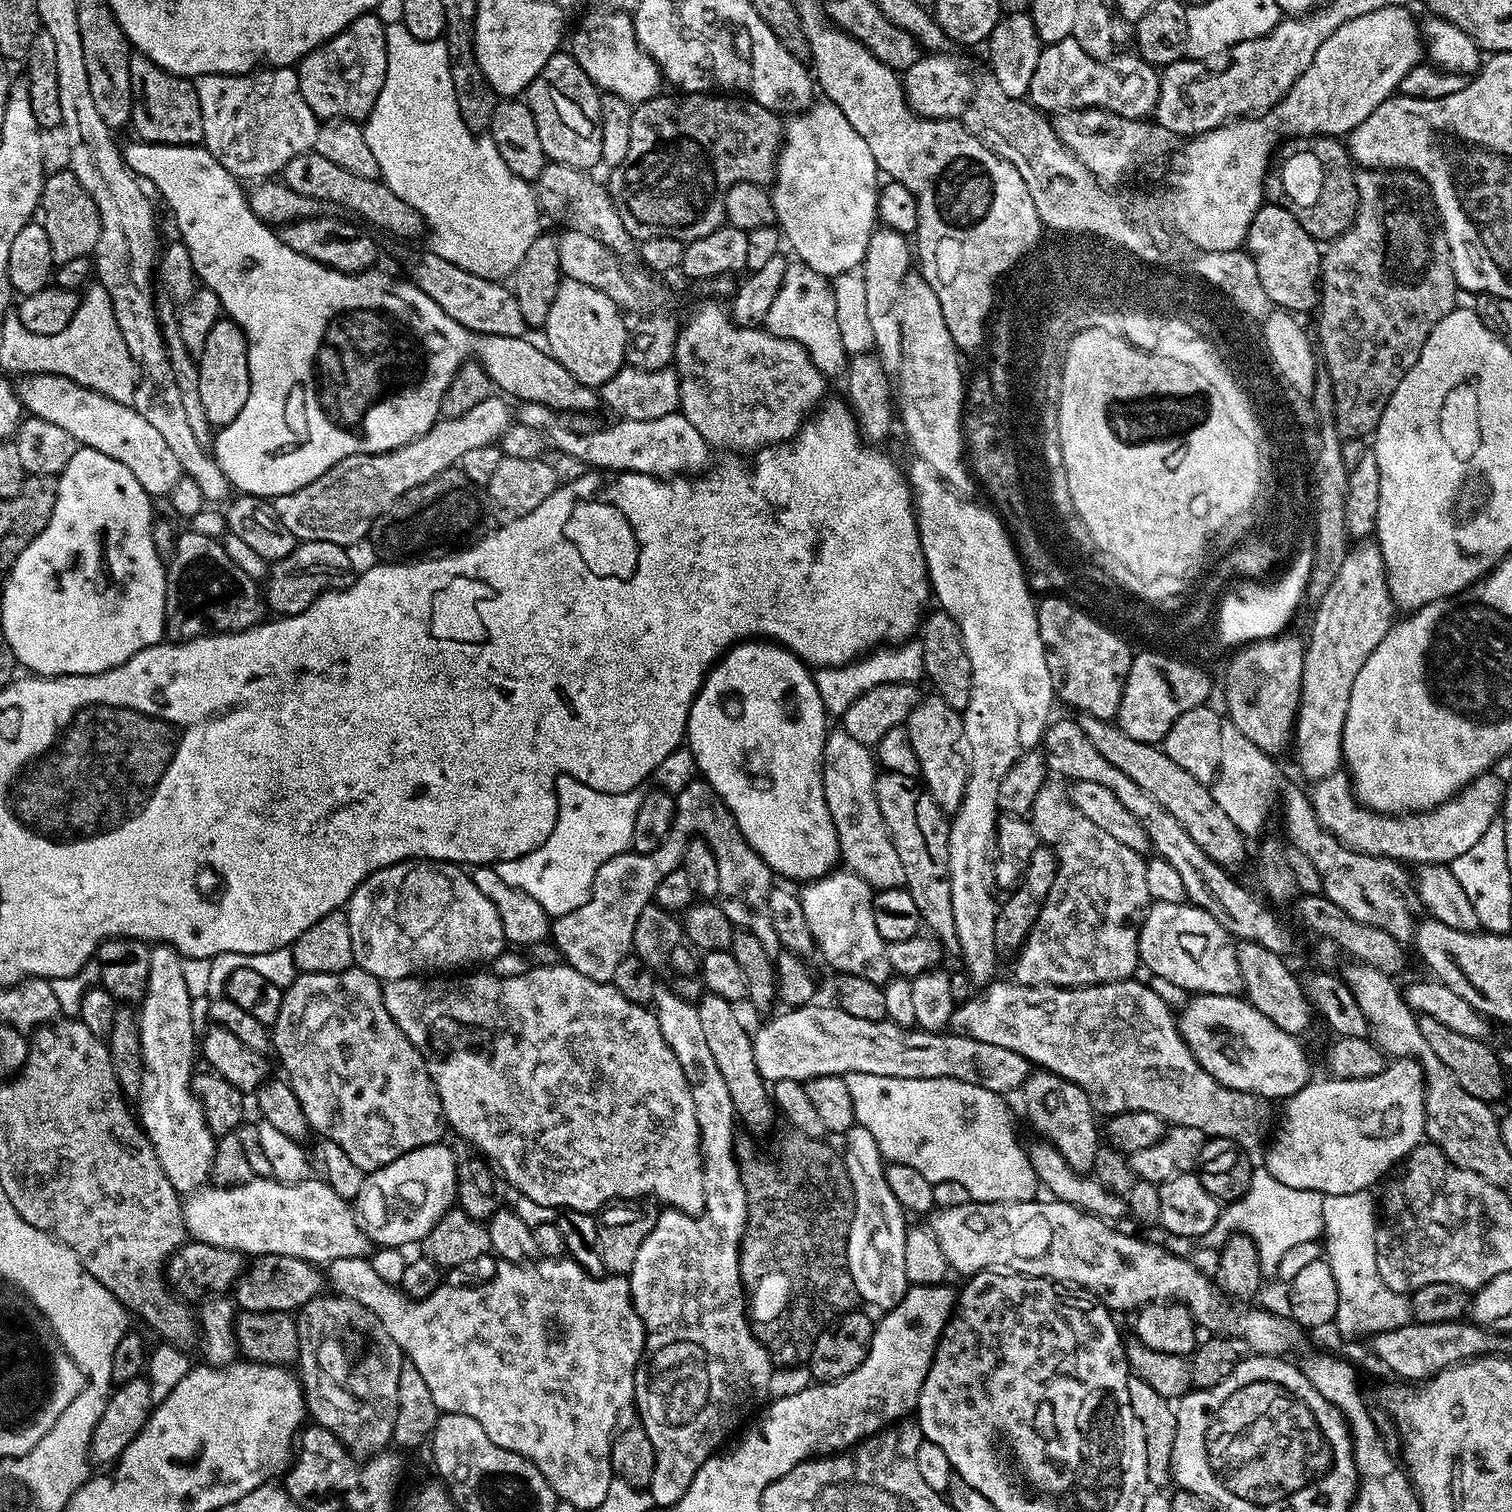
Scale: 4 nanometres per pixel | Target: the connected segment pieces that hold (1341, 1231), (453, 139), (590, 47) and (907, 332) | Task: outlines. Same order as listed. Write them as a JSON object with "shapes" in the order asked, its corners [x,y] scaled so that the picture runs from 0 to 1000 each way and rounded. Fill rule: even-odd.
{"shapes":[[[[907,788],[893,790],[882,790],[876,791],[874,795],[874,828],[878,834],[880,840],[882,840],[882,848],[885,848],[885,869],[882,874],[889,884],[903,884],[907,885],[913,881],[919,881],[932,875],[934,873],[933,860],[929,855],[919,853],[917,848],[914,848],[914,843],[911,843],[911,832],[910,831],[910,815],[911,814],[911,796],[907,794]]],[[[266,15],[255,15],[254,22],[255,22],[255,54],[253,57],[253,62],[250,62],[250,67],[247,67],[247,73],[244,75],[243,79],[240,80],[239,84],[242,91],[242,95],[245,97],[245,100],[247,102],[247,105],[250,107],[251,113],[251,118],[266,134],[274,136],[278,144],[280,145],[283,156],[282,166],[286,167],[290,171],[295,171],[295,173],[300,173],[306,179],[311,179],[311,181],[316,181],[322,185],[333,186],[333,183],[338,183],[341,181],[343,173],[345,173],[348,165],[351,165],[351,160],[353,160],[354,156],[358,155],[357,145],[358,141],[354,131],[354,125],[350,120],[343,118],[335,107],[332,107],[332,102],[329,102],[329,97],[327,97],[325,89],[315,89],[312,87],[306,81],[306,75],[303,73],[303,65],[300,65],[300,54],[298,52],[298,36],[296,29],[294,26],[277,26],[269,20]]],[[[413,7],[401,7],[390,9],[382,17],[381,22],[379,24],[378,22],[377,34],[382,44],[388,46],[388,49],[394,54],[397,62],[411,65],[419,70],[437,63],[437,45],[423,32],[418,17],[418,11]]],[[[601,181],[597,185],[597,194],[595,195],[595,204],[594,205],[594,213],[597,216],[597,239],[595,240],[595,245],[594,247],[594,276],[598,279],[598,283],[601,287],[601,292],[606,298],[605,301],[610,306],[614,307],[618,312],[627,319],[627,322],[633,324],[640,324],[643,320],[643,317],[640,315],[641,305],[639,304],[639,292],[638,290],[638,284],[636,278],[638,276],[638,265],[639,264],[639,251],[638,254],[638,246],[635,244],[635,237],[636,233],[632,229],[631,224],[628,224],[628,218],[626,218],[626,210],[623,210],[623,202],[620,202],[620,197],[618,195],[618,192],[615,192],[614,187],[608,183],[608,181]]]]}

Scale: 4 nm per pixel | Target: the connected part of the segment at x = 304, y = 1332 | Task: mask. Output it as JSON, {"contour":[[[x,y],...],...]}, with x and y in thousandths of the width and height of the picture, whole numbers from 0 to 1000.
{"contour":[[[222,856],[210,856],[205,861],[200,862],[195,868],[195,871],[196,879],[197,880],[197,890],[198,891],[197,912],[201,919],[201,927],[203,936],[208,941],[212,942],[216,946],[218,946],[222,949],[228,955],[230,960],[236,964],[243,964],[249,962],[249,960],[255,960],[260,954],[261,942],[263,937],[263,911],[266,907],[266,902],[269,900],[269,897],[265,894],[263,888],[261,888],[261,885],[258,885],[258,882],[255,882],[253,874],[244,865],[240,865],[237,861],[230,860],[228,857],[223,857]]]}

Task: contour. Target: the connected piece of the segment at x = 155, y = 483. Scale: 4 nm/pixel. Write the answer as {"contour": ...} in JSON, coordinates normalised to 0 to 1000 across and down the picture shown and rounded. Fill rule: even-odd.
{"contour":[[[32,246],[19,247],[14,251],[16,252],[10,255],[11,261],[21,274],[36,279],[36,282],[41,282],[44,287],[50,290],[51,294],[62,296],[81,306],[86,313],[91,316],[94,324],[97,324],[99,328],[110,329],[115,324],[120,314],[118,303],[115,303],[107,287],[104,287],[104,284],[102,284],[102,282],[99,282],[99,279],[97,279],[87,267],[74,265],[46,250],[34,249]]]}

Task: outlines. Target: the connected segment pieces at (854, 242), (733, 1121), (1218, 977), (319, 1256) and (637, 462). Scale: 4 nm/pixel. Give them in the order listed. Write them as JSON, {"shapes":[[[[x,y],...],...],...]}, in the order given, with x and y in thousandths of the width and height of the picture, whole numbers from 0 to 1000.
{"shapes":[[[[540,67],[536,70],[532,71],[531,73],[526,76],[529,75],[530,77],[525,77],[522,82],[521,80],[517,85],[519,91],[516,97],[516,102],[513,104],[513,116],[509,122],[509,129],[512,134],[513,148],[517,154],[518,158],[520,159],[521,163],[522,161],[526,166],[526,169],[525,169],[527,173],[547,184],[553,183],[558,180],[565,181],[571,175],[573,163],[575,160],[577,154],[581,150],[581,144],[579,142],[579,130],[581,129],[579,116],[581,117],[581,112],[578,107],[578,102],[575,102],[575,97],[573,97],[573,93],[570,92],[570,89],[567,89],[567,86],[565,86],[565,83],[562,83],[562,81],[560,81],[560,77],[557,76],[557,73],[554,73],[554,70],[547,67]]],[[[437,652],[434,654],[433,667],[438,685],[440,687],[440,690],[443,692],[443,694],[446,694],[446,700],[448,700],[448,705],[451,705],[451,710],[454,710],[454,716],[456,718],[456,722],[459,724],[459,731],[462,737],[462,747],[463,748],[463,763],[466,765],[466,784],[467,784],[467,795],[463,804],[457,804],[453,802],[450,802],[448,799],[443,798],[440,798],[435,804],[433,813],[430,813],[430,816],[427,816],[427,821],[425,821],[425,825],[422,826],[422,829],[419,832],[419,837],[414,844],[419,861],[419,866],[422,869],[422,872],[425,872],[426,875],[426,897],[421,905],[419,931],[420,933],[423,933],[423,944],[427,946],[427,951],[430,951],[430,956],[433,956],[433,978],[430,979],[430,983],[427,985],[431,989],[432,995],[435,998],[440,999],[452,991],[463,970],[468,966],[469,963],[472,962],[479,954],[478,952],[484,946],[486,948],[490,944],[489,938],[495,936],[497,937],[498,936],[497,931],[501,931],[500,932],[502,932],[503,931],[503,925],[506,925],[508,923],[509,909],[512,904],[512,900],[497,881],[493,862],[493,853],[492,847],[489,845],[489,822],[492,820],[492,814],[495,808],[495,796],[493,795],[493,784],[491,783],[489,768],[487,766],[488,751],[484,749],[487,743],[488,744],[488,739],[485,729],[483,729],[483,720],[480,719],[480,713],[478,713],[478,708],[475,708],[472,699],[470,698],[470,691],[467,690],[464,676],[462,676],[460,666],[457,663],[455,665],[448,657]]],[[[764,597],[754,611],[754,637],[759,643],[780,652],[784,657],[817,659],[822,657],[818,622],[798,602],[788,597]]],[[[167,779],[162,783],[136,784],[121,794],[122,812],[127,820],[158,828],[164,832],[170,831],[194,831],[204,836],[216,837],[224,832],[244,830],[245,821],[235,803],[235,798],[227,794],[214,780],[204,779],[198,783],[185,783],[179,779]]],[[[350,266],[345,267],[343,269],[343,280],[362,286],[366,296],[368,295],[372,300],[378,303],[384,303],[388,306],[386,308],[390,310],[427,313],[428,315],[437,316],[450,316],[453,313],[465,313],[470,307],[468,305],[470,294],[466,292],[464,287],[462,287],[462,284],[459,284],[459,282],[456,282],[455,277],[449,271],[438,276],[408,277],[406,280],[401,282],[399,281],[385,288],[374,283],[373,281],[368,280],[369,276],[366,271]]]]}

